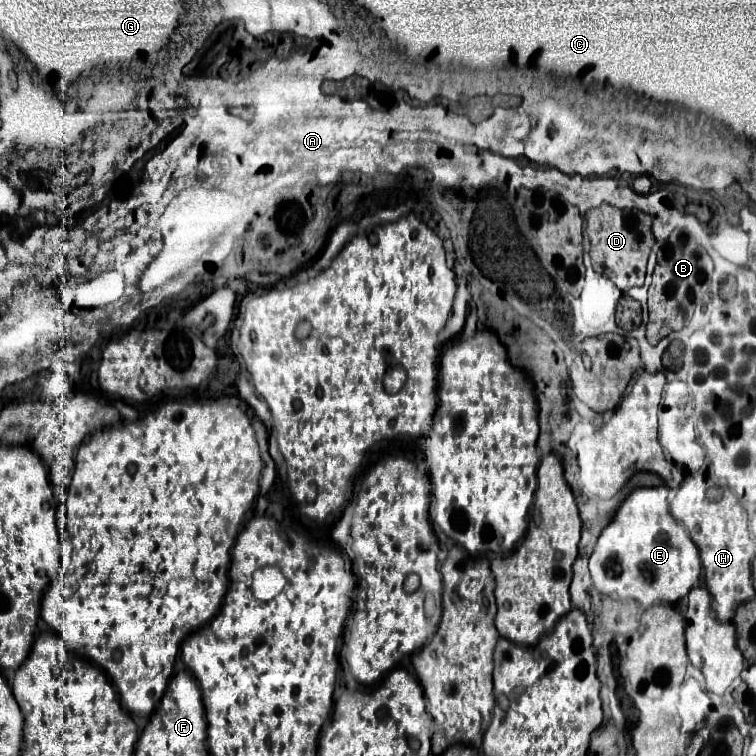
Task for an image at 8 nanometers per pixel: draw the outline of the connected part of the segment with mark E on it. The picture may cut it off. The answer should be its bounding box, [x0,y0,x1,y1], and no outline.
[589,484,699,606]

